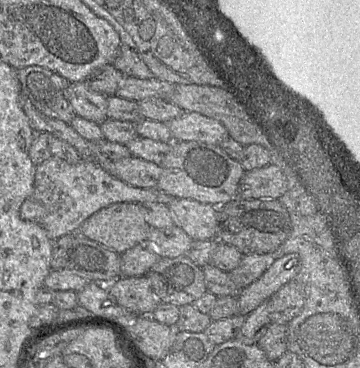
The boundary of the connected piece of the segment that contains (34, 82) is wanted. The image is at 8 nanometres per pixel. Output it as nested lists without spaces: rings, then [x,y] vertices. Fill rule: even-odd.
[[[42,66],[17,70],[21,97],[25,97],[44,116],[70,124],[76,116],[68,98],[70,82]]]

